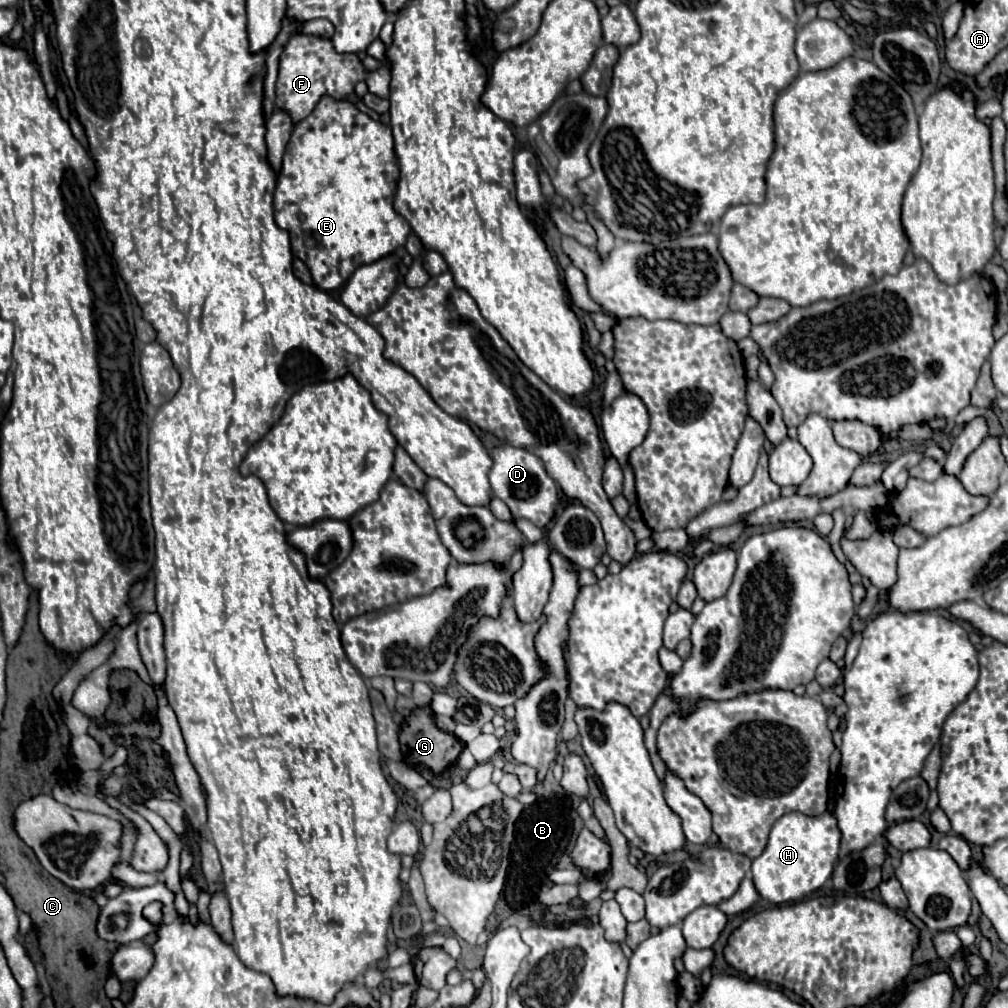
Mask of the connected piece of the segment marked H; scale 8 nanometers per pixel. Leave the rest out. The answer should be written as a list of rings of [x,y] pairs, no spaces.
[[[799,811],[787,813],[773,823],[765,851],[753,859],[751,875],[759,895],[771,903],[787,903],[809,897],[833,873],[839,855],[841,831],[831,811],[821,815],[803,815]]]

